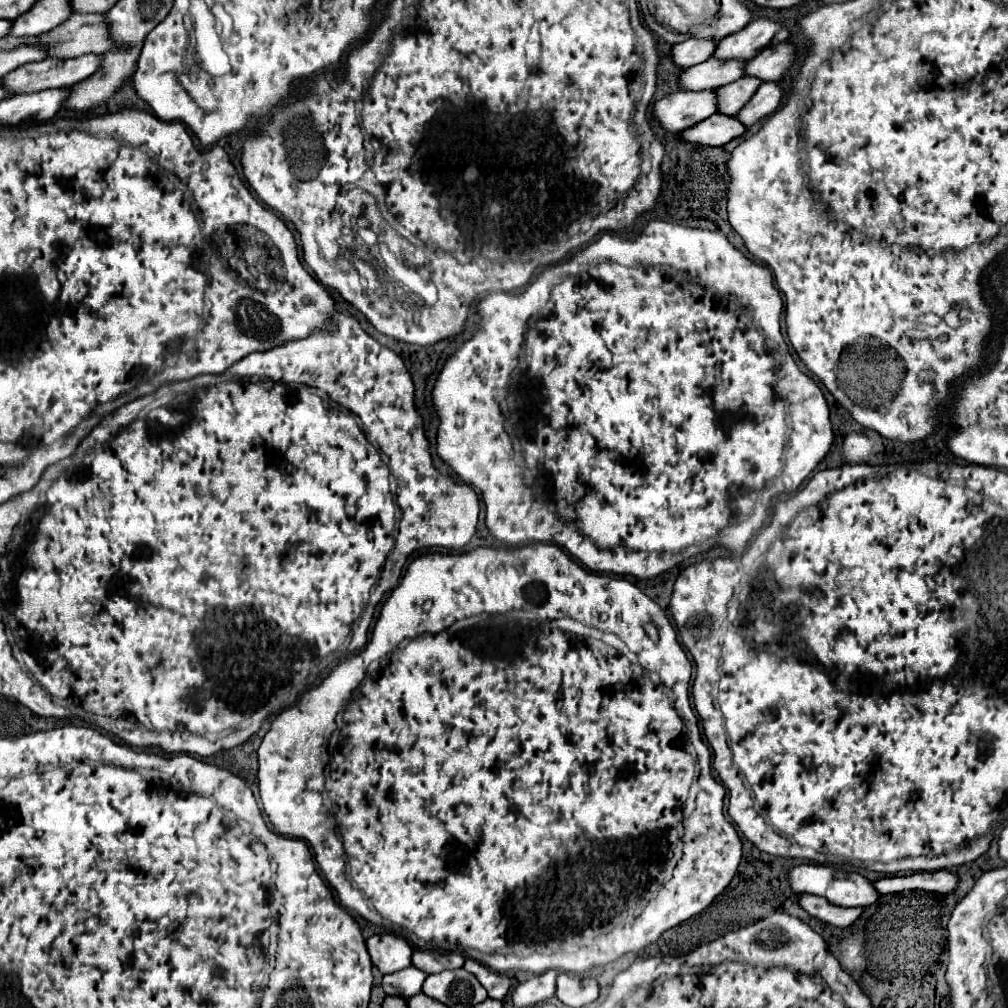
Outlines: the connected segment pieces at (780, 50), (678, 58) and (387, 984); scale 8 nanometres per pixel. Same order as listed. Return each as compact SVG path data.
M779 44L763 48L753 60L747 60L743 66L745 76L759 78L763 82L777 82L793 64L795 48L791 44Z
M685 40L681 44L671 46L671 60L679 68L691 68L703 60L711 58L711 52L715 50L717 40Z
M415 966L403 968L393 974L383 976L383 990L387 996L403 996L405 1000L419 994L427 974Z

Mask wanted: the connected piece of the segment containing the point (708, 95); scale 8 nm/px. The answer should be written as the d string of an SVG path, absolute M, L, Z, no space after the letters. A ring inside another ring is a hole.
M675 92L663 96L653 106L653 116L667 132L683 132L699 120L715 114L715 92Z

